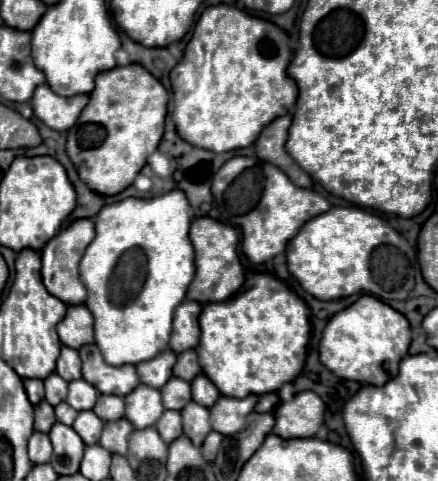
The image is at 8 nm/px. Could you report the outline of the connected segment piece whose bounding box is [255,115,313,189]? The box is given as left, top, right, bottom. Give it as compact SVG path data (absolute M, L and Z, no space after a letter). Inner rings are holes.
M283 115L277 117L271 125L267 125L257 143L257 155L263 161L271 161L271 165L283 169L283 173L287 173L287 177L291 177L291 181L295 181L295 185L299 187L311 187L313 181L307 173L303 173L303 169L299 169L299 165L295 165L293 157L285 151L285 143L287 143L287 129L291 127L291 115Z

